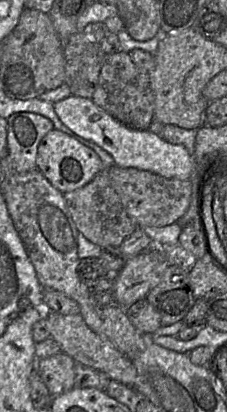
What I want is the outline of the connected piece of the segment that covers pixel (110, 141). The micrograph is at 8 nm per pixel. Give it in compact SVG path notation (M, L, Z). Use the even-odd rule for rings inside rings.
M75 95L54 103L54 110L62 123L78 136L94 142L108 152L114 164L121 168L145 170L165 178L189 180L195 159L182 145L171 144L149 130L136 130L119 122L91 99Z

